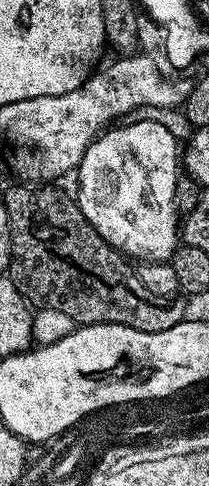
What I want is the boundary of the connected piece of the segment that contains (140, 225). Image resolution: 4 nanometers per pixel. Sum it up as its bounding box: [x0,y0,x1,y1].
[74,122,182,262]

